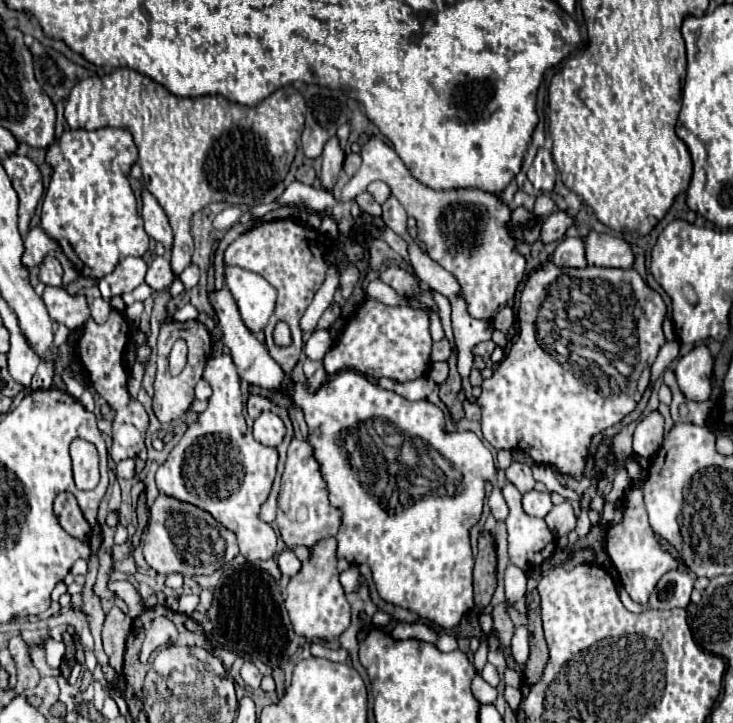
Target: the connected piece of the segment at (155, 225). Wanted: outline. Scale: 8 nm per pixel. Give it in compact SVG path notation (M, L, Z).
M145 190L143 192L143 206L141 206L141 216L145 220L145 232L157 240L159 244L163 244L163 248L169 252L173 246L173 232L171 226L167 222L167 216L163 212L163 208L157 204L157 200Z

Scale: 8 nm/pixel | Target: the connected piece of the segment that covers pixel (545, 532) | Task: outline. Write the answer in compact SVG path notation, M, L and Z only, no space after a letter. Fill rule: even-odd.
M511 482L505 484L503 496L509 506L509 518L505 520L509 532L509 560L519 568L543 564L555 552L555 536L543 520L523 512L521 492L517 492Z

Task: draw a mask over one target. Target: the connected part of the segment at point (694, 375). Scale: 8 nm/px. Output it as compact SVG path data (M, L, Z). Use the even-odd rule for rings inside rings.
M697 344L689 354L685 354L677 368L677 382L685 398L703 402L711 398L711 372L713 356L705 344Z

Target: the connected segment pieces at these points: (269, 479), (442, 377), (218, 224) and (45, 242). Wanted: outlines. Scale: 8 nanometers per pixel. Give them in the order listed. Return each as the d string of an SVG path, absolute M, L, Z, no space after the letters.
M231 354L209 358L203 380L213 388L209 408L199 414L159 466L157 488L161 494L207 510L219 524L235 532L239 550L247 560L267 560L277 550L277 534L259 520L259 510L275 480L277 450L259 444L245 424L239 374Z
M435 362L435 364L431 366L431 370L429 370L429 376L431 376L437 384L445 382L447 376L449 376L449 366L447 366L447 362Z
M230 206L215 216L213 226L219 230L227 230L239 221L241 214L239 207Z
M33 228L29 230L27 238L25 238L25 254L21 258L21 264L25 270L31 270L35 264L39 264L43 260L43 256L49 250L55 250L57 242L51 240L41 228Z

